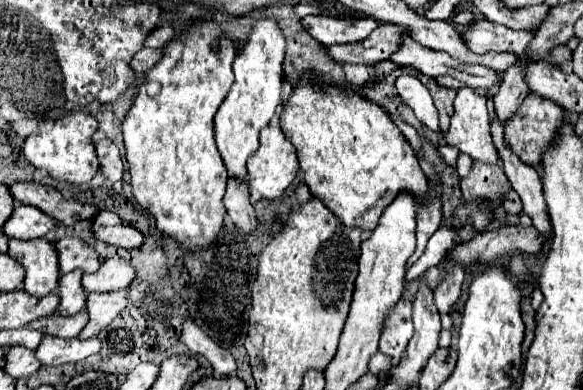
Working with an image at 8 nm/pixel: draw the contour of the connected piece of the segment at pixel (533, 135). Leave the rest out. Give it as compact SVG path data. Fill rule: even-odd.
M530 93L522 105L518 107L516 115L512 115L504 127L506 127L506 143L508 147L512 147L512 151L516 151L516 155L528 163L528 165L540 165L540 155L544 153L544 149L548 147L548 143L552 141L552 137L556 135L560 123L564 117L564 109L556 103L552 103L550 99L538 97L534 93Z

